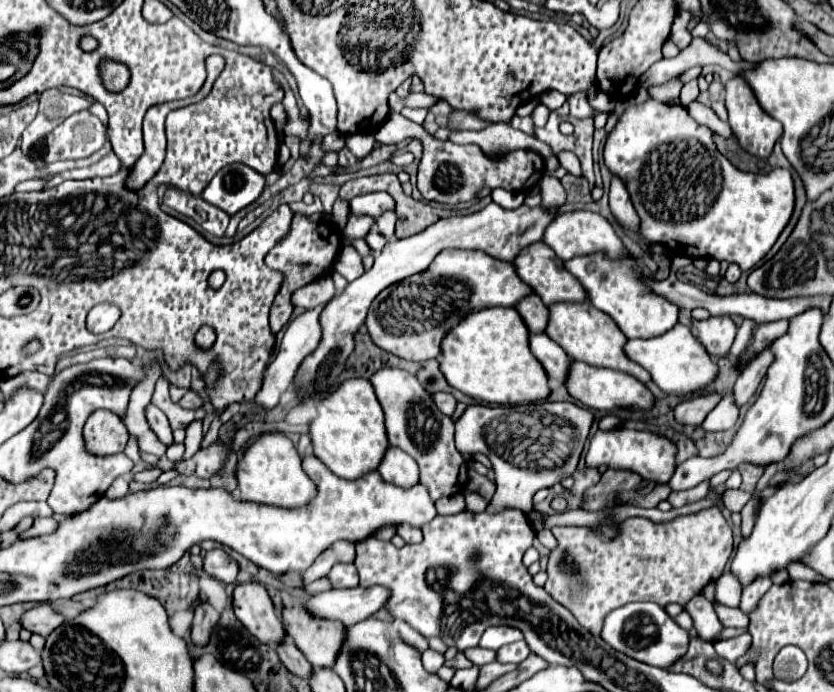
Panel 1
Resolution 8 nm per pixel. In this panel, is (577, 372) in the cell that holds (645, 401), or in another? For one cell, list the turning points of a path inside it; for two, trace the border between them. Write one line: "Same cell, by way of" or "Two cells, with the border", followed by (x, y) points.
Same cell, by way of (609, 384)

